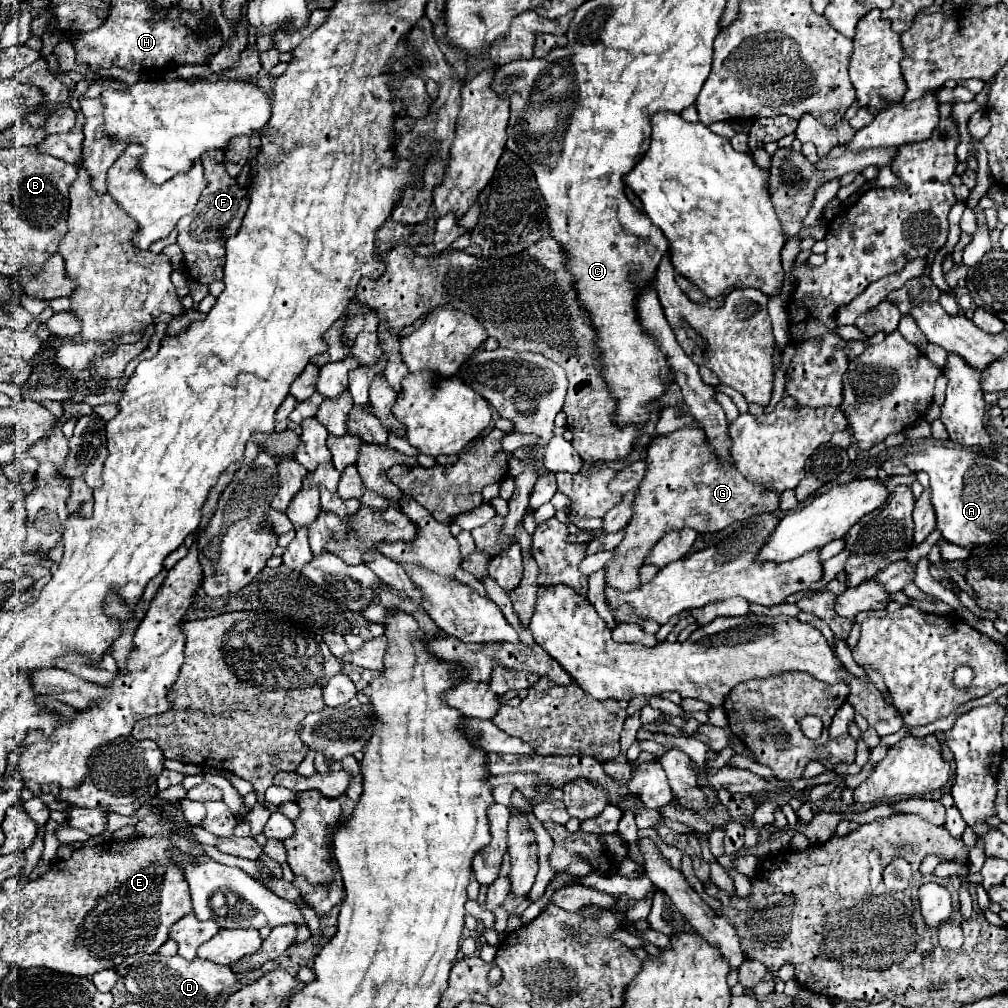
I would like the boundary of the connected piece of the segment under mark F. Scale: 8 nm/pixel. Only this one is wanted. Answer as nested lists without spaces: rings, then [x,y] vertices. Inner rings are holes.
[[[226,168],[204,170],[204,178],[208,186],[204,188],[194,212],[190,216],[184,216],[176,226],[178,230],[176,244],[184,252],[184,266],[188,276],[200,284],[212,284],[216,280],[222,280],[224,276],[224,244],[226,238],[238,232],[238,224],[246,214],[248,202],[246,188],[240,188],[236,180],[228,180],[232,176],[226,172]]]

